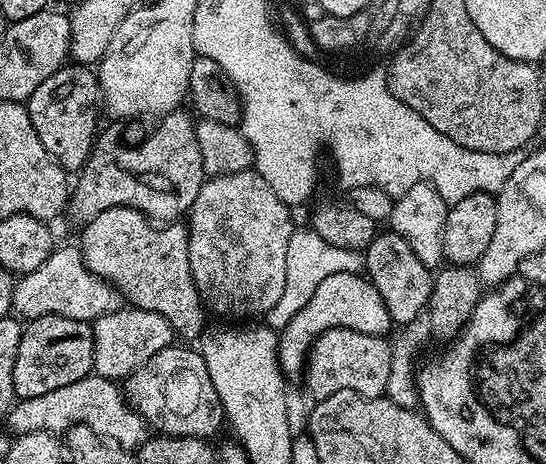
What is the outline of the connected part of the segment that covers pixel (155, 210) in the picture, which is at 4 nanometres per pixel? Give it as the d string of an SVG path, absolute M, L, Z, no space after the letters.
M189 111L165 113L154 133L135 148L121 148L110 132L99 131L86 165L77 173L68 201L68 216L85 226L109 208L131 208L155 222L174 222L190 211L204 179L200 146L196 146L196 120Z

